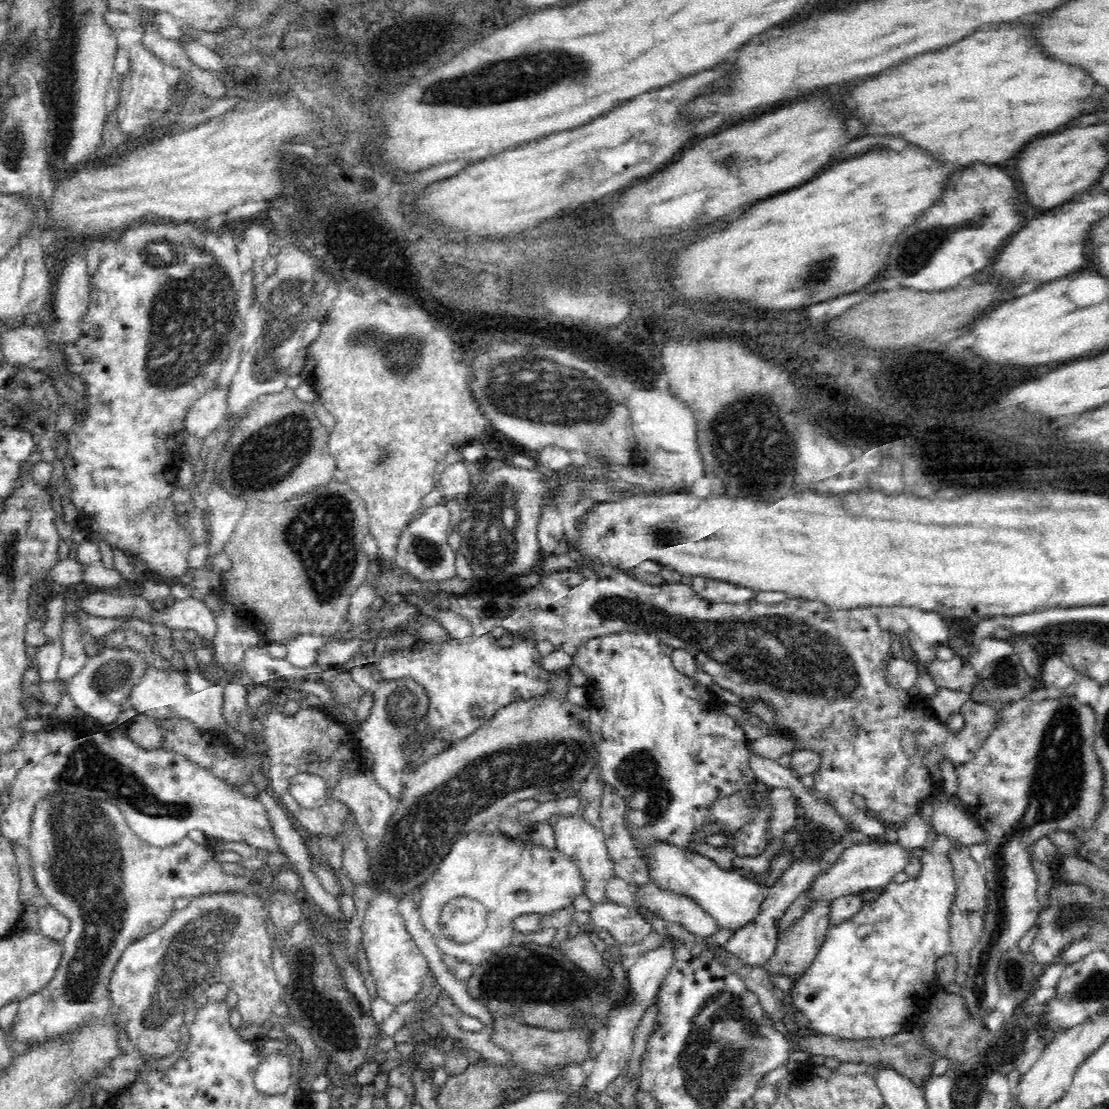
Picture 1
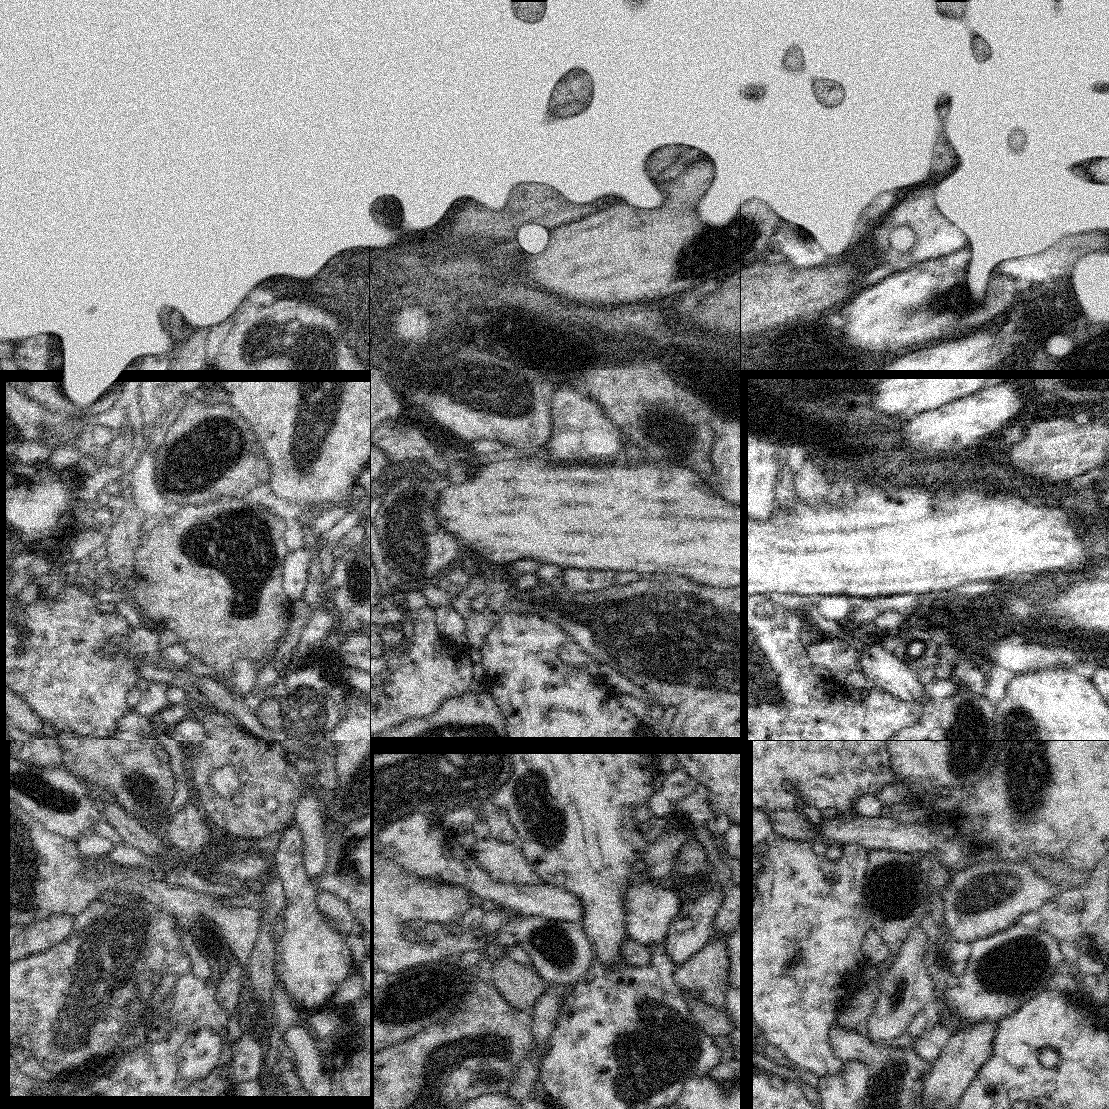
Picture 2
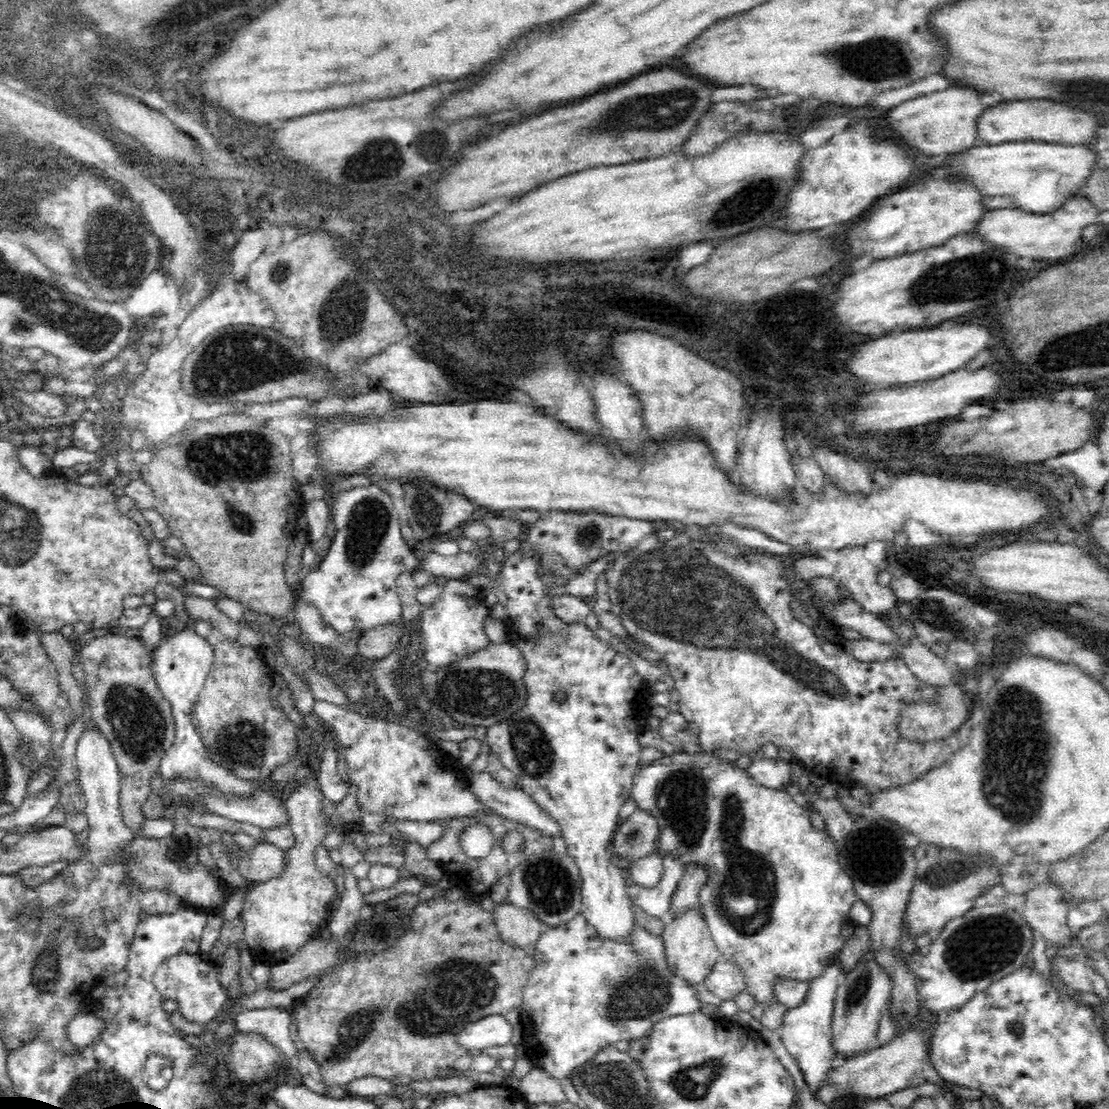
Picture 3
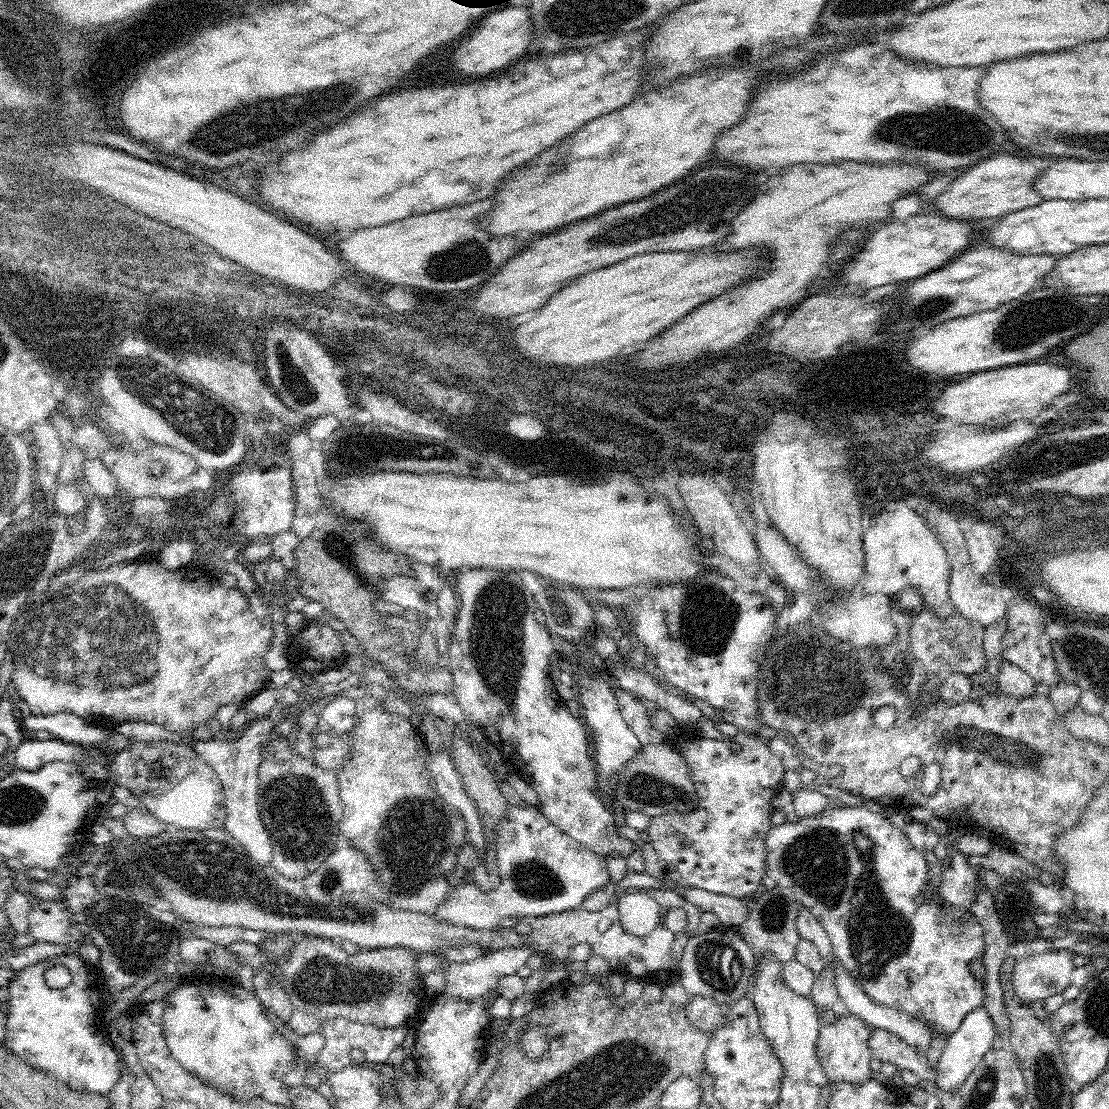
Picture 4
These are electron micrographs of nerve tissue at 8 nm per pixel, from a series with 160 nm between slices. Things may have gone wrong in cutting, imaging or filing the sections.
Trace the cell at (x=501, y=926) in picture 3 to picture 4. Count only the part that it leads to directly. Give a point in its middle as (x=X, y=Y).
(x=705, y=1013)

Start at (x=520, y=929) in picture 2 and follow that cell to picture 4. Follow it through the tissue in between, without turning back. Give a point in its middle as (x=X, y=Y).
(x=718, y=965)

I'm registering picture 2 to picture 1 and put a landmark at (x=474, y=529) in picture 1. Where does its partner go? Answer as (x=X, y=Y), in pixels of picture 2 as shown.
(x=390, y=513)

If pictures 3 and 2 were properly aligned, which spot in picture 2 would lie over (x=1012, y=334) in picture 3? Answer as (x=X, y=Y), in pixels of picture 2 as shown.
(x=986, y=362)

